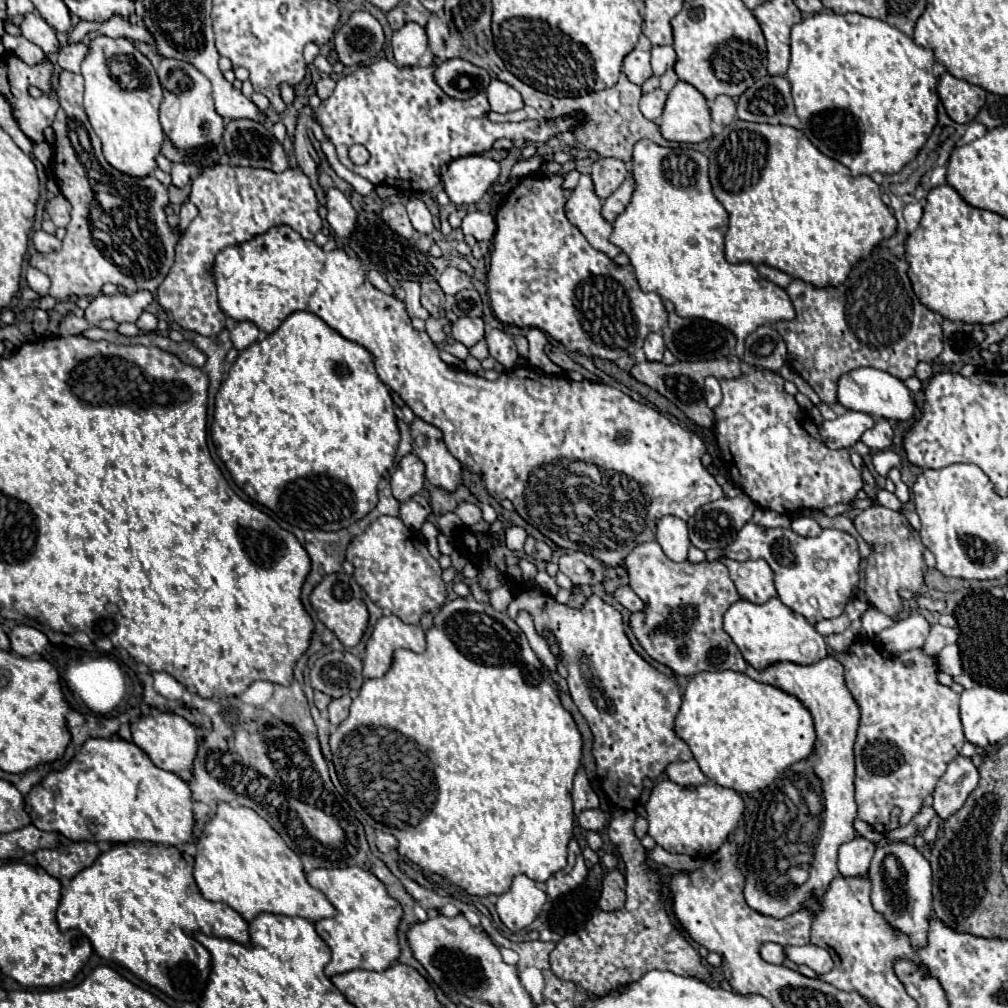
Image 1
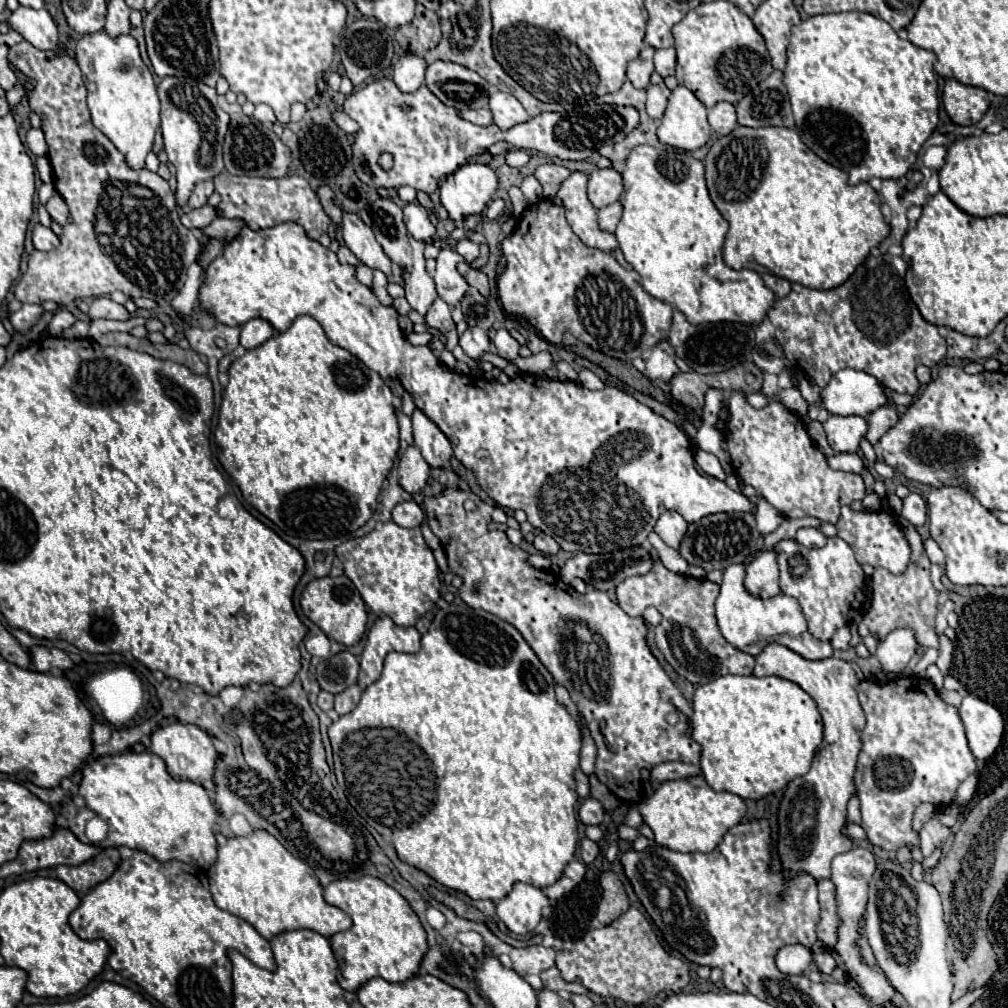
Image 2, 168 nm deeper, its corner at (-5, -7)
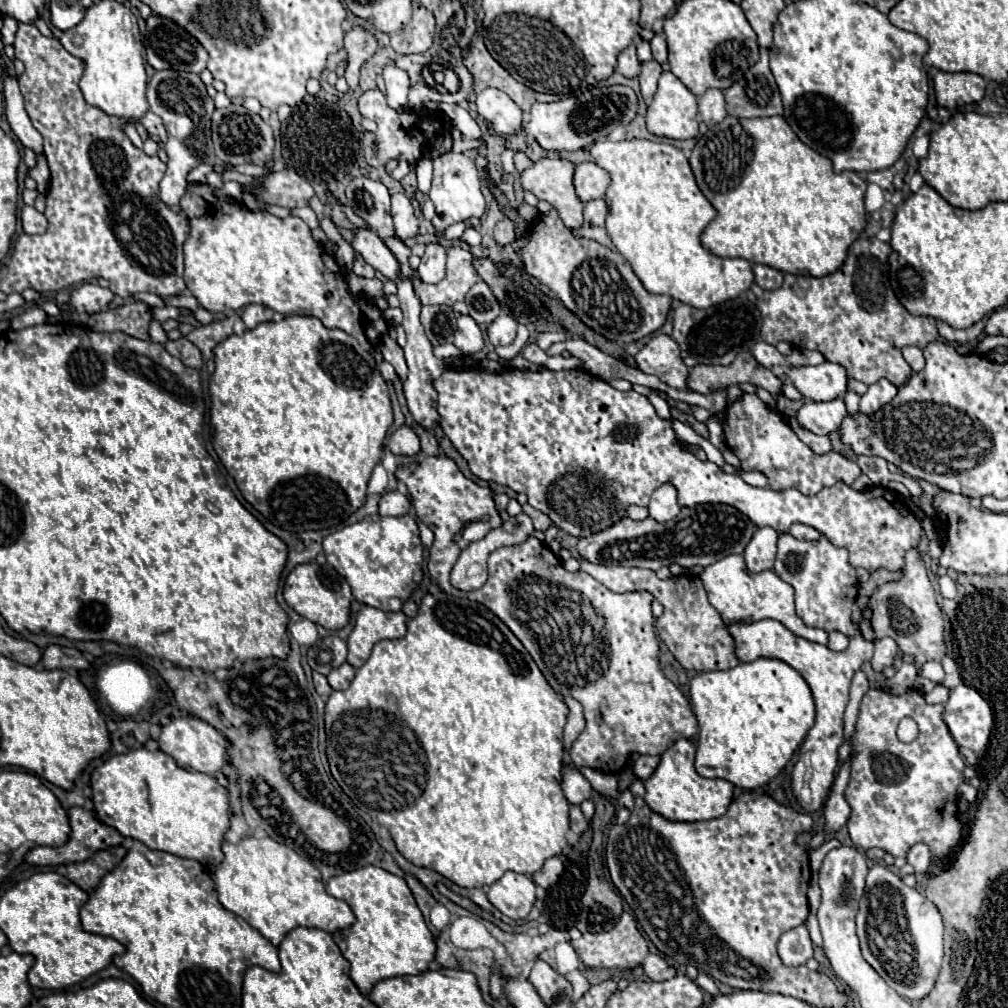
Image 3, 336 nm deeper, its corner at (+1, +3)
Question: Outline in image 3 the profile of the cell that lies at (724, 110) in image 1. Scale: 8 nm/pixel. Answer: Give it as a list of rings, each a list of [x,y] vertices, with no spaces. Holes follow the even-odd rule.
[[[717,88],[707,90],[707,92],[699,98],[699,114],[703,116],[703,122],[705,122],[707,126],[719,124],[719,122],[727,116],[723,92],[717,90]]]

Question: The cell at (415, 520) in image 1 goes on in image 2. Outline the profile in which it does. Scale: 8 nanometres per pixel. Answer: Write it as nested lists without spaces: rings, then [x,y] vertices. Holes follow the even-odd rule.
[[[409,500],[409,502],[403,502],[403,504],[397,504],[393,510],[391,510],[391,520],[403,528],[415,528],[423,522],[425,514],[423,510],[419,508],[417,502]]]

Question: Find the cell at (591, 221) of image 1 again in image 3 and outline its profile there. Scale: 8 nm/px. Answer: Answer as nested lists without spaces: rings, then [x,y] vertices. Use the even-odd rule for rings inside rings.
[[[543,158],[521,174],[521,186],[555,206],[567,228],[581,228],[583,202],[575,192],[573,172],[575,164],[569,160]]]

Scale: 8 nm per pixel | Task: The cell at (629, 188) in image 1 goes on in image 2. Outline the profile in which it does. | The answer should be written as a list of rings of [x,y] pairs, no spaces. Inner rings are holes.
[[[619,202],[601,208],[597,212],[597,216],[599,216],[599,228],[603,232],[611,232],[613,234],[615,228],[617,228],[617,224],[619,224],[619,220],[621,220],[621,212],[623,212],[623,208],[621,208]]]

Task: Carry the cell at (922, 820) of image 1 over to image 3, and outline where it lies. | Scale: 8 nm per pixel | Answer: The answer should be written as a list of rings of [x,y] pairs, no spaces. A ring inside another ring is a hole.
[[[919,842],[915,844],[909,854],[907,854],[907,862],[915,868],[915,872],[927,872],[929,864],[931,864],[931,854],[929,854],[929,846]]]

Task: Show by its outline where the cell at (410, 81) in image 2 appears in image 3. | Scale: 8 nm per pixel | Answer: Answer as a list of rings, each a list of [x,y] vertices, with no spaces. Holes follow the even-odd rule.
[[[393,62],[383,68],[383,80],[387,86],[387,102],[395,110],[409,108],[407,104],[407,90],[409,90],[409,74],[395,66]]]

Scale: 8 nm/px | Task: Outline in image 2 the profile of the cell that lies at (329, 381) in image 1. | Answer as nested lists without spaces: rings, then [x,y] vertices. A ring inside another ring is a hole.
[[[299,316],[287,332],[271,336],[271,340],[263,342],[259,348],[247,350],[241,358],[237,358],[229,366],[229,384],[223,390],[223,402],[219,408],[219,426],[215,430],[215,440],[219,444],[219,462],[231,480],[241,488],[243,498],[257,508],[265,518],[269,518],[279,530],[289,536],[307,538],[307,540],[323,540],[323,538],[347,538],[347,534],[361,528],[377,508],[377,494],[381,492],[381,484],[393,468],[393,460],[399,450],[399,426],[393,408],[393,394],[383,378],[369,370],[363,362],[357,364],[351,352],[335,346],[325,336],[321,324],[311,316]]]

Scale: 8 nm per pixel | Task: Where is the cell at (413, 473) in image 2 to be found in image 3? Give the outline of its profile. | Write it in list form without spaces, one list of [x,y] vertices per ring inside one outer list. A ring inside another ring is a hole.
[[[401,426],[399,430],[395,430],[389,438],[389,450],[393,454],[403,454],[403,456],[415,456],[419,452],[419,438],[417,434],[407,428]]]

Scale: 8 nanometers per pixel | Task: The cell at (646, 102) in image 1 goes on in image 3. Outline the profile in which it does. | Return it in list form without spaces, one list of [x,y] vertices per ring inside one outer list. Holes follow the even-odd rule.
[[[651,60],[641,64],[641,74],[639,74],[639,84],[641,84],[641,94],[645,102],[649,104],[657,92],[657,80],[661,76],[661,64]]]

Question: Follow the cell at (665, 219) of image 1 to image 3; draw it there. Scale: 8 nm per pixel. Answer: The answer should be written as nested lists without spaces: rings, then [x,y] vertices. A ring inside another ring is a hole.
[[[637,138],[621,142],[601,140],[591,146],[591,156],[601,168],[611,174],[611,184],[605,194],[605,202],[609,206],[605,228],[613,240],[613,246],[627,258],[647,292],[667,294],[675,300],[681,300],[683,304],[705,310],[709,306],[717,306],[741,296],[755,284],[751,262],[747,262],[745,258],[719,258],[701,244],[701,234],[713,222],[717,210],[697,188],[689,160],[679,148],[667,142]]]

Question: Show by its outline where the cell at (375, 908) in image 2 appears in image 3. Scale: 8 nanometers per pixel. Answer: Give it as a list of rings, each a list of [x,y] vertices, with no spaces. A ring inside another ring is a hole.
[[[365,866],[333,876],[325,884],[325,890],[335,898],[345,900],[357,918],[351,926],[333,932],[333,940],[351,964],[349,976],[361,994],[369,994],[379,980],[421,974],[429,968],[435,958],[435,940],[403,878],[377,866]]]

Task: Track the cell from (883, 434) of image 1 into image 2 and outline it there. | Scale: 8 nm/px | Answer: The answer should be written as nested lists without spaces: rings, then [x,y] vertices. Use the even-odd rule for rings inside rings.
[[[885,404],[885,406],[879,406],[875,412],[869,414],[867,418],[867,440],[871,444],[879,442],[879,438],[899,420],[899,410],[893,406],[893,404]]]

